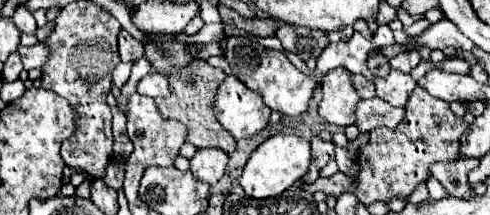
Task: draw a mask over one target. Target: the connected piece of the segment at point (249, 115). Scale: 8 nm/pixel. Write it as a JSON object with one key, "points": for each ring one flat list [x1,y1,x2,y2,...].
{"points":[[226,76,220,84,214,112,218,122,236,138,250,138,268,126,270,108,262,104,262,96,258,92,250,92,242,80,236,76]]}

